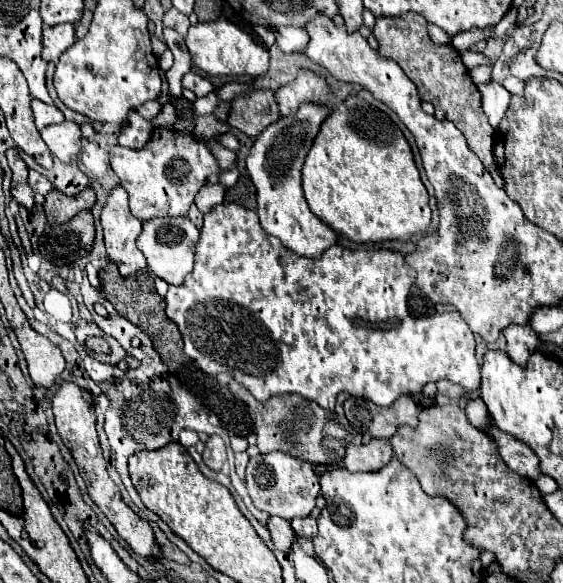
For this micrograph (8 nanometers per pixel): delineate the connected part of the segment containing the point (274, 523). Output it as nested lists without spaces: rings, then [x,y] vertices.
[[[269,517],[267,521],[267,529],[273,537],[273,543],[277,549],[281,551],[289,551],[297,539],[291,523],[287,519],[281,519],[281,517]]]

